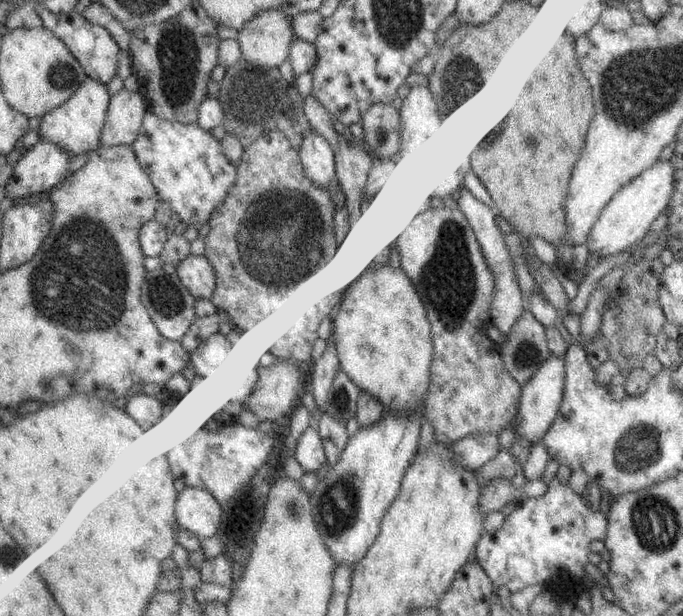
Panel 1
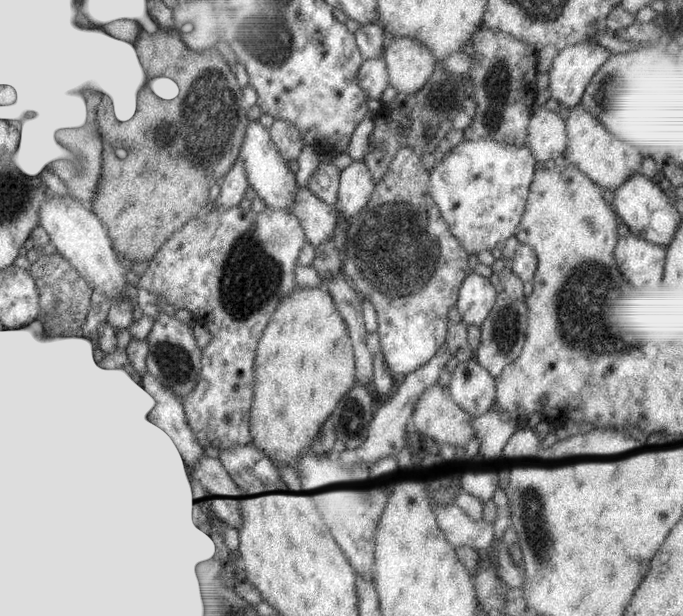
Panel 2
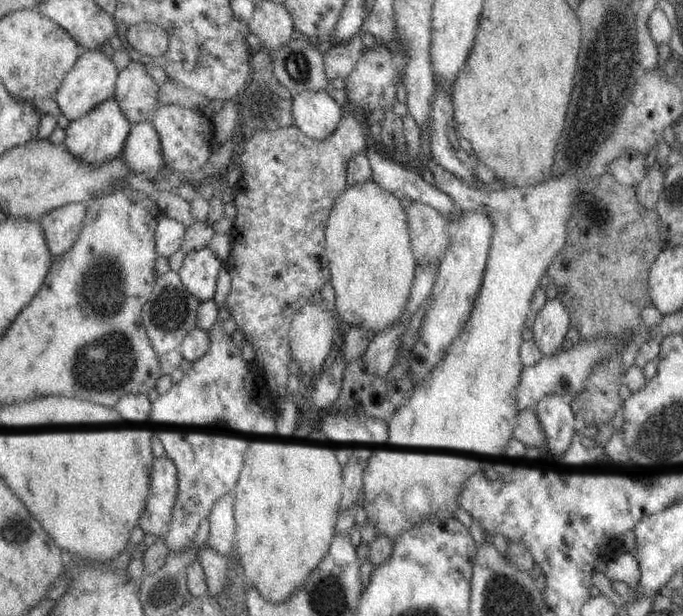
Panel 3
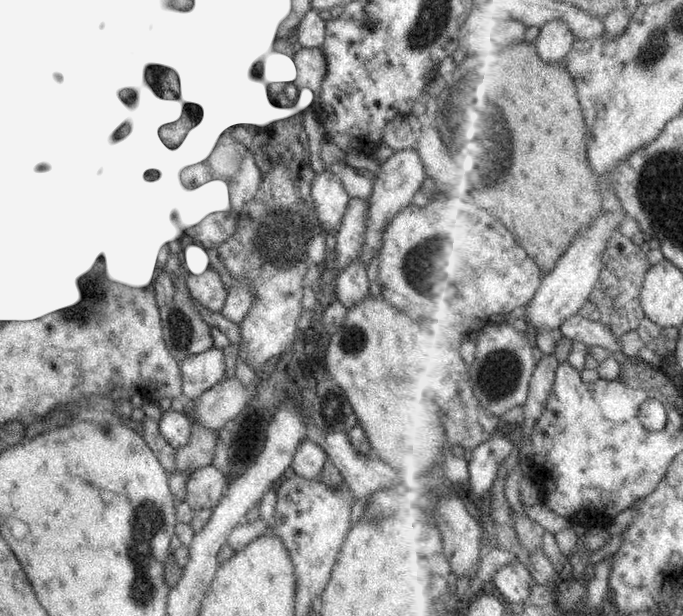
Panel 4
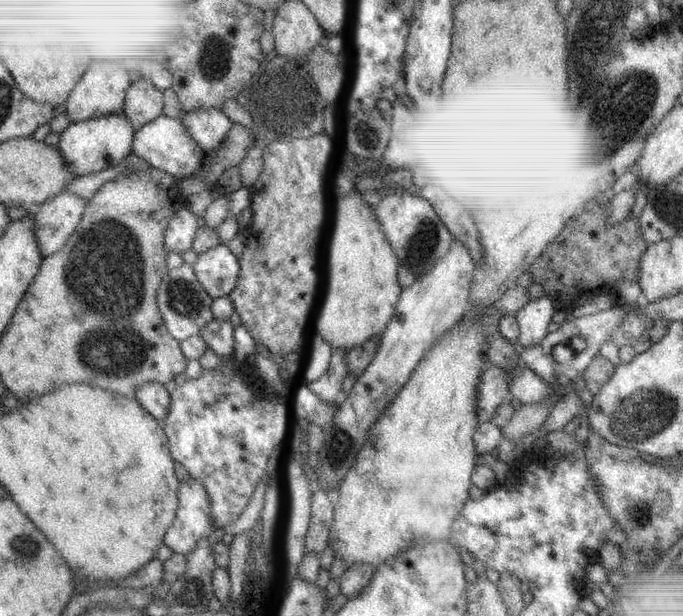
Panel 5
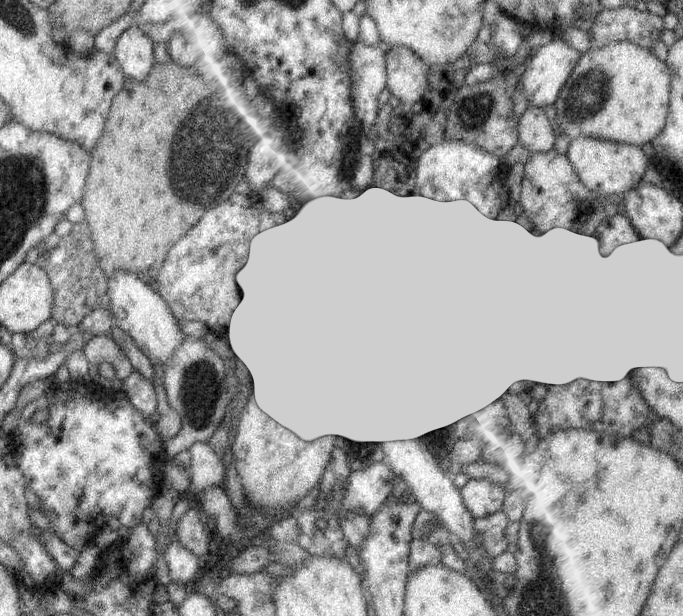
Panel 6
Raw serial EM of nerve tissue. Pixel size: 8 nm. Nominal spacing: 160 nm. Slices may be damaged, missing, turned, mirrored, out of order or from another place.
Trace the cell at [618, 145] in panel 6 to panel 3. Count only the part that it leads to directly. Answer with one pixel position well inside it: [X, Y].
[93, 79]

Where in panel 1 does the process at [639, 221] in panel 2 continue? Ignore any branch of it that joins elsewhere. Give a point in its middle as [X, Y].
[42, 168]

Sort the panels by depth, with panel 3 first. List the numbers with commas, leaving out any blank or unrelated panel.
3, 5, 1, 2, 4, 6

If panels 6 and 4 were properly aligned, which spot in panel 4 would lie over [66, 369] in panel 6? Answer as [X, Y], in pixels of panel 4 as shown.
[620, 367]

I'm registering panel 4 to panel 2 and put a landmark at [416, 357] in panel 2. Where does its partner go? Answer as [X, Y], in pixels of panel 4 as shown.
[269, 337]

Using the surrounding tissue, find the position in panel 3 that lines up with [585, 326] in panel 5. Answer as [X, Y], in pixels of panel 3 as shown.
[595, 345]

